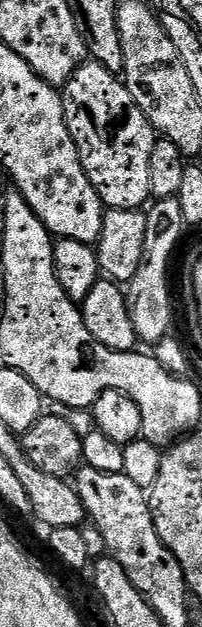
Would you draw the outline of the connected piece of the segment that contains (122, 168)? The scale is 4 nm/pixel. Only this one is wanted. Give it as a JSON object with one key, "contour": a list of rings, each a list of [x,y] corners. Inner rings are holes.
{"contour":[[[145,111],[138,112],[134,116],[134,120],[138,124],[132,125],[131,128],[125,128],[122,124],[116,125],[114,136],[106,128],[86,128],[78,140],[78,156],[82,159],[81,171],[98,191],[98,197],[102,199],[103,205],[110,210],[131,214],[137,213],[137,208],[144,207],[146,203],[152,200],[152,162],[156,155],[156,149],[154,149],[156,133],[154,125],[150,123],[149,115]]]}

